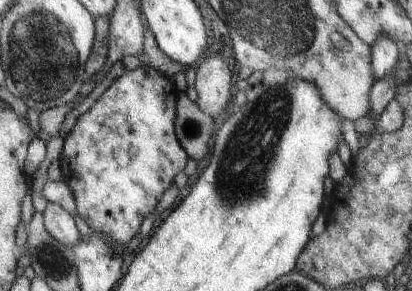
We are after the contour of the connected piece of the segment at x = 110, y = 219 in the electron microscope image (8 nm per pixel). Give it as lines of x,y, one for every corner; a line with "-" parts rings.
140,66
116,78
98,96
90,110
78,116
74,128
64,138
60,168
62,180
68,182
76,196
78,216
90,226
92,232
110,236
112,240
118,240
126,246
126,242
136,234
136,230
140,230
144,216
158,204
162,192
184,168
188,156
174,136
174,116
178,98
180,92
172,86
166,76
154,72
148,66

